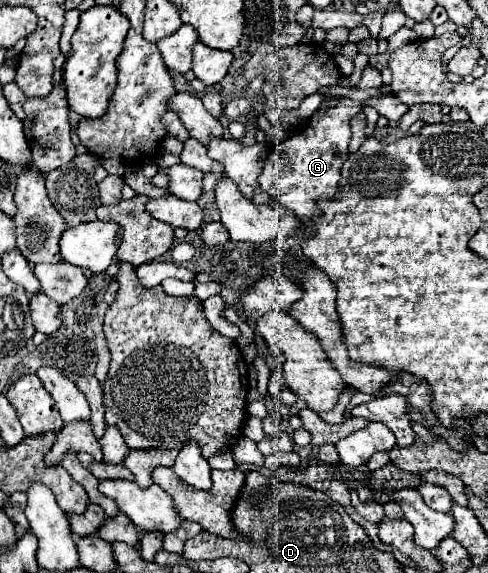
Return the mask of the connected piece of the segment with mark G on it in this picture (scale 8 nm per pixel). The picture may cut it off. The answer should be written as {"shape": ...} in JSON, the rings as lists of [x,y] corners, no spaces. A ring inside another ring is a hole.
{"shape":[[[323,98],[321,108],[309,118],[307,126],[293,132],[287,140],[269,148],[267,164],[259,176],[259,186],[279,206],[291,210],[299,222],[307,222],[317,214],[319,198],[333,198],[339,188],[341,166],[347,158],[347,146],[351,138],[349,120],[361,112],[361,104],[351,98]],[[335,104],[335,106],[327,106]],[[327,106],[327,108],[323,108]]]}

